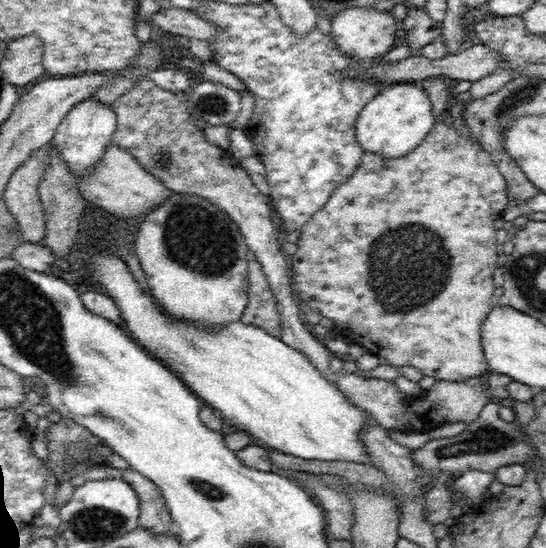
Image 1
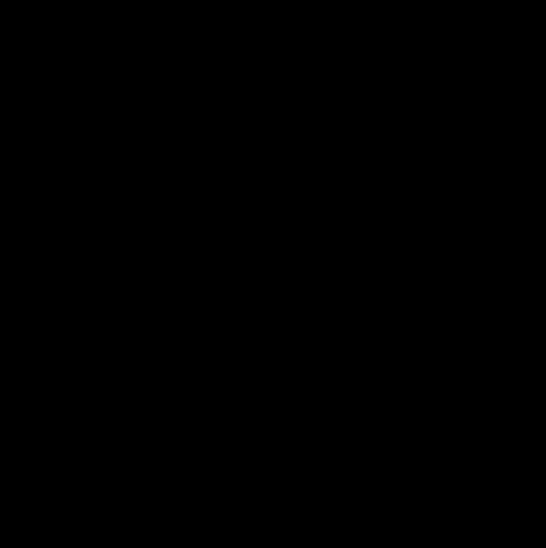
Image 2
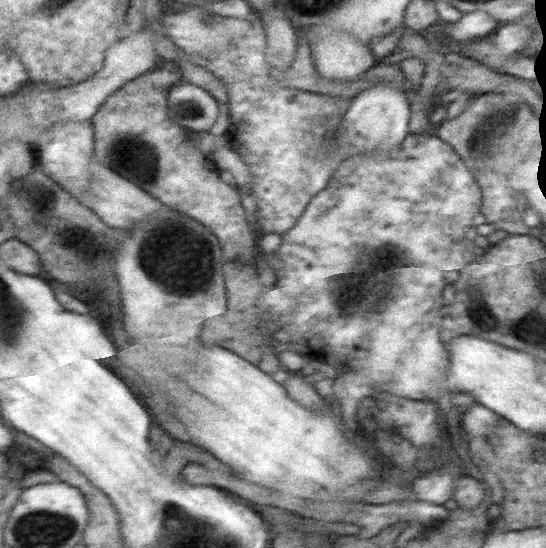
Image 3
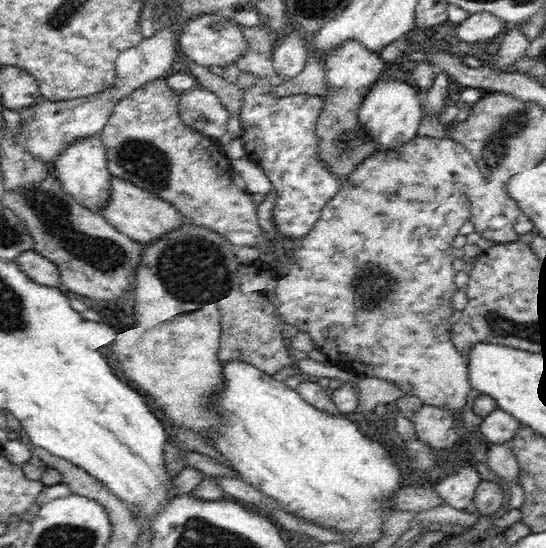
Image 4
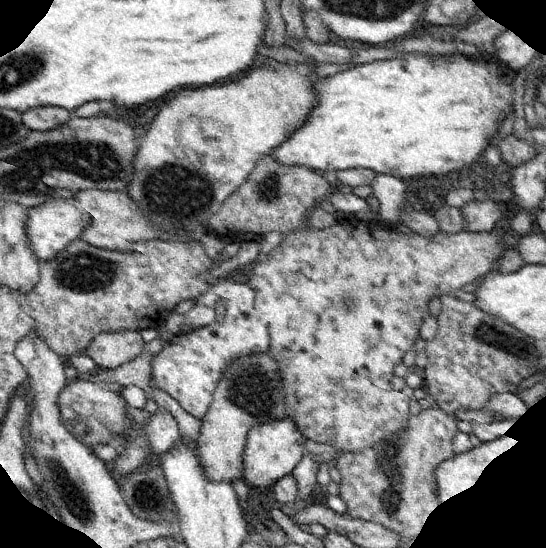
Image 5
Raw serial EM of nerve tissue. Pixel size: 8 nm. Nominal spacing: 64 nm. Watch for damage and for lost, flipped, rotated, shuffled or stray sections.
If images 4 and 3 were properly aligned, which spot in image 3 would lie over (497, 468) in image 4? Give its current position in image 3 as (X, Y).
(479, 464)

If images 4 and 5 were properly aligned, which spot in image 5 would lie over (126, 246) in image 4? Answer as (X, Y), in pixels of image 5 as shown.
(104, 180)

